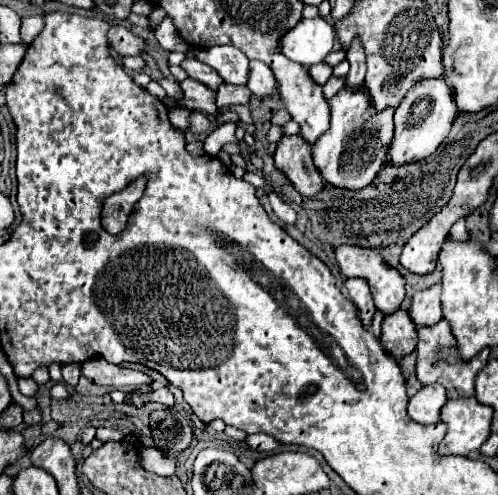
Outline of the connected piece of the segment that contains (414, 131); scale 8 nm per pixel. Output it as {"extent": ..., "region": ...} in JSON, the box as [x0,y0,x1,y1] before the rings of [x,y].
{"extent":[386,77,458,167],"region":[[[438,77],[436,81],[420,81],[420,85],[414,85],[394,111],[394,137],[386,155],[386,163],[400,167],[422,161],[436,153],[440,143],[448,137],[456,115],[458,109],[452,101],[448,85],[444,85],[444,79]]]}

